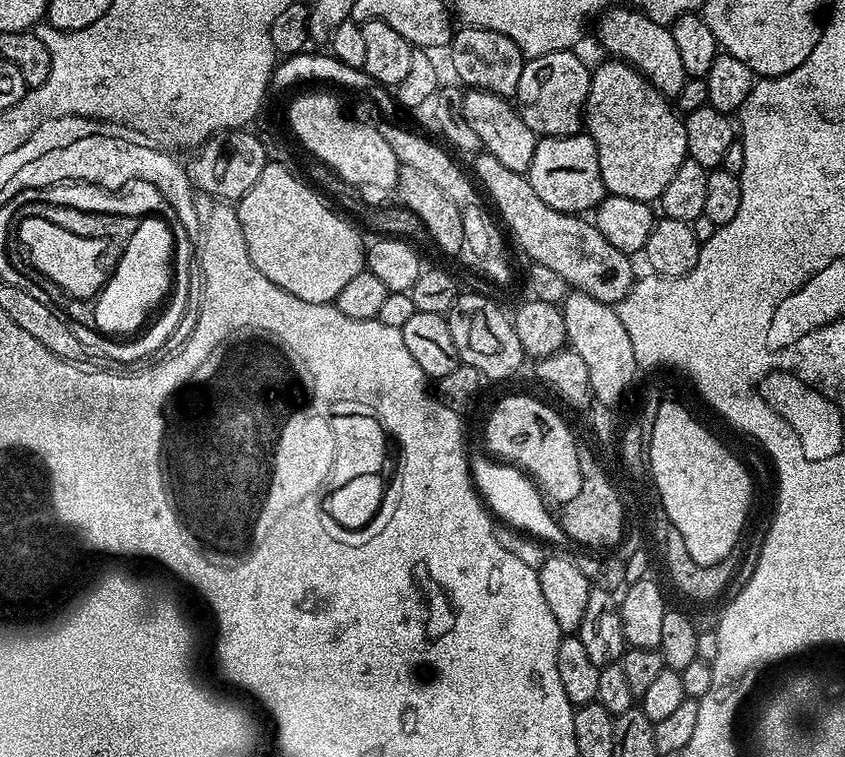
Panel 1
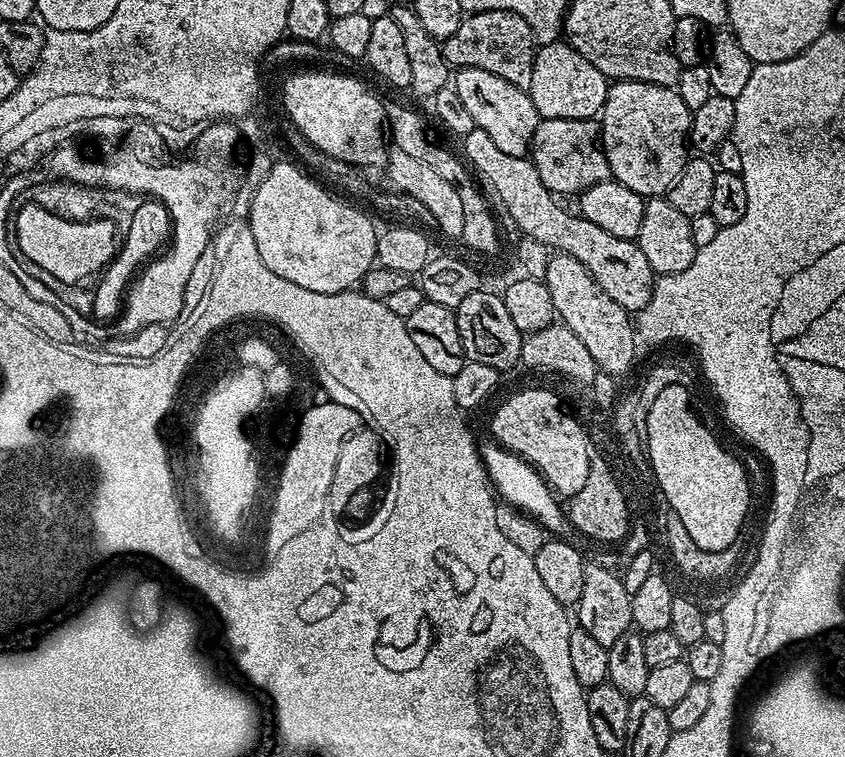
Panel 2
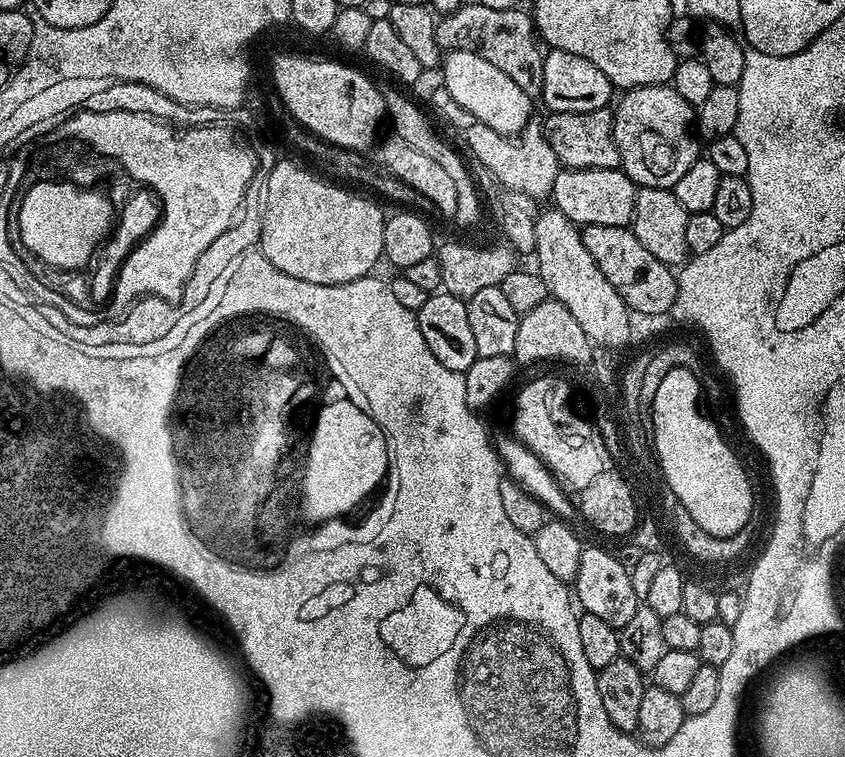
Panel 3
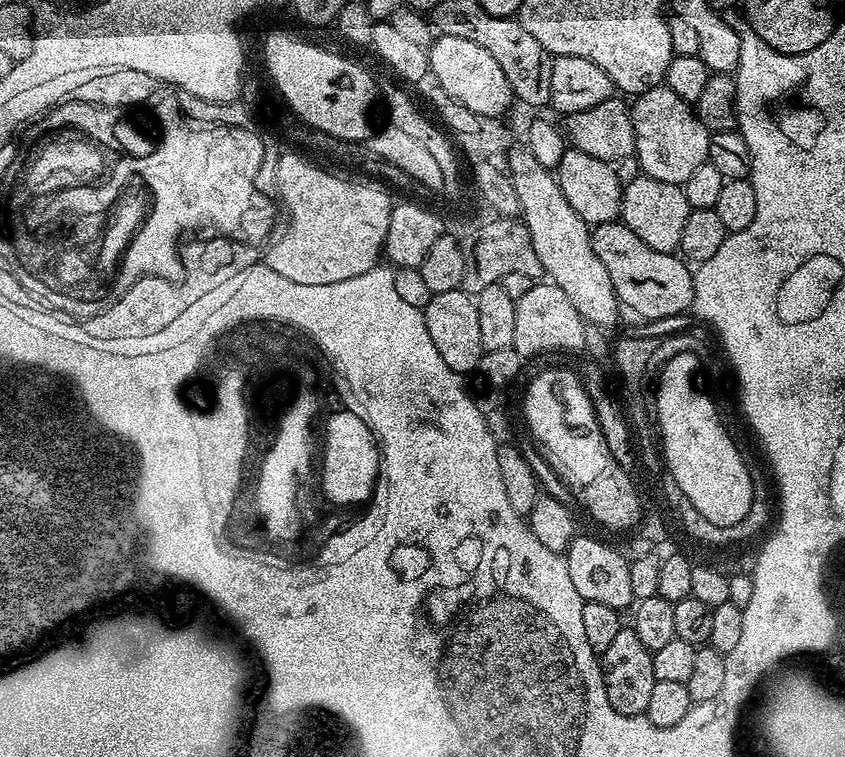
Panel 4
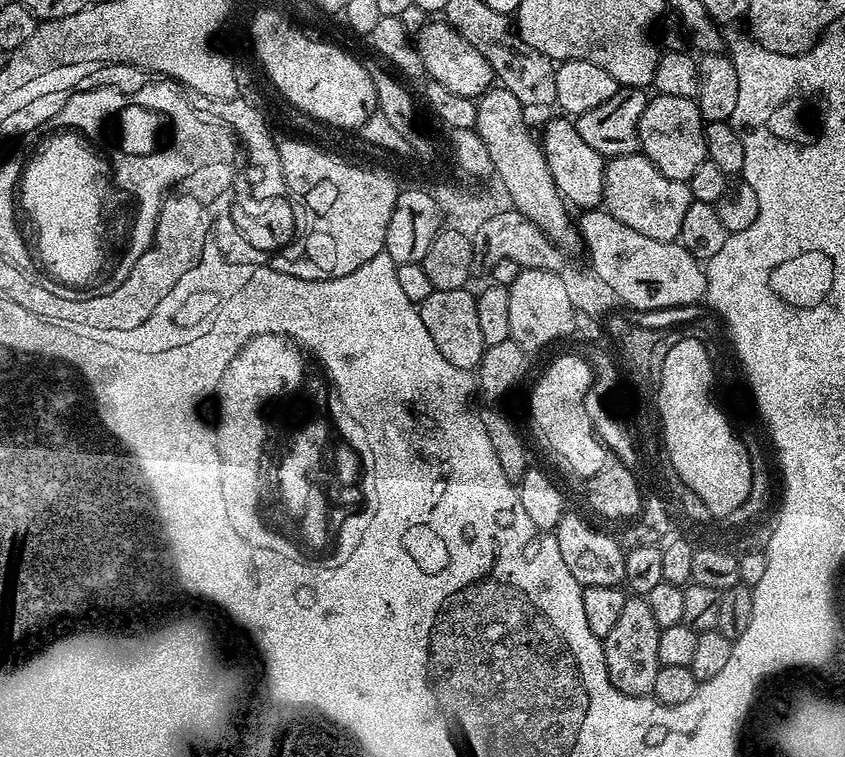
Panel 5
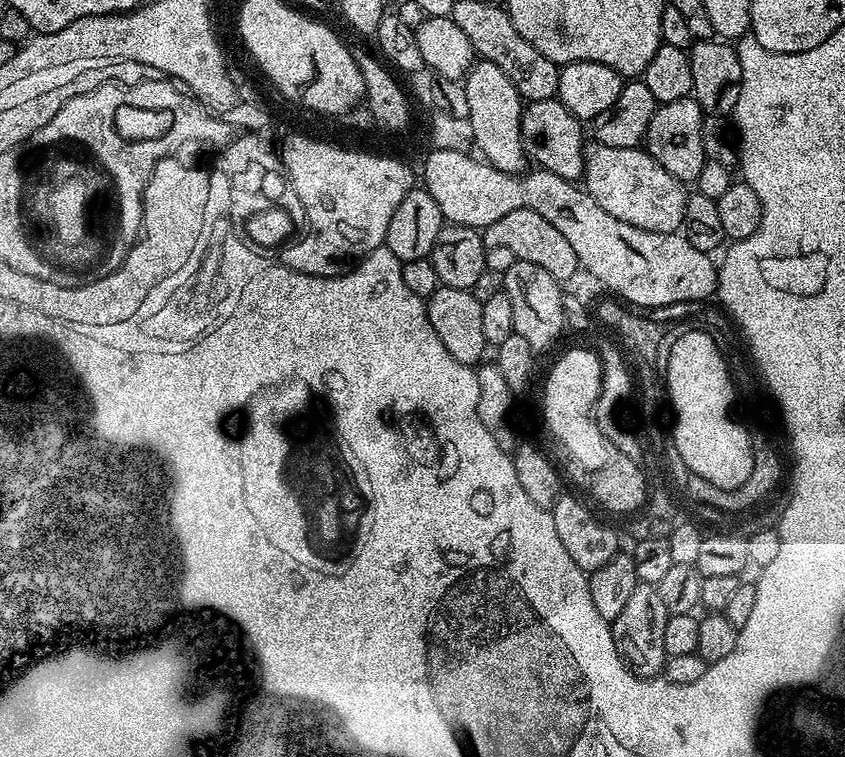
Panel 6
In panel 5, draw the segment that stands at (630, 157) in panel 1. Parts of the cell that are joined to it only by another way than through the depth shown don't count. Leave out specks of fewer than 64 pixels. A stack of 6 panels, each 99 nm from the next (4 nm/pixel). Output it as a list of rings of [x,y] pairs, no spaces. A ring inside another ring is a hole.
[[[653,95],[642,112],[642,122],[638,126],[640,152],[654,166],[658,166],[666,178],[686,182],[706,158],[704,125],[705,121],[700,119],[700,108],[695,100]]]

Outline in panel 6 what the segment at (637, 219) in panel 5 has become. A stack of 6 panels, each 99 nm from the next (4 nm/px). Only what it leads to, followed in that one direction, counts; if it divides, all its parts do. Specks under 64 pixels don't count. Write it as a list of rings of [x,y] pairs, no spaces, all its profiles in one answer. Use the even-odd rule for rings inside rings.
[[[589,143],[584,149],[584,191],[606,210],[622,222],[638,230],[651,232],[681,231],[684,222],[684,211],[689,193],[684,192],[685,185],[674,174],[662,170],[658,162],[643,147],[623,148]]]

